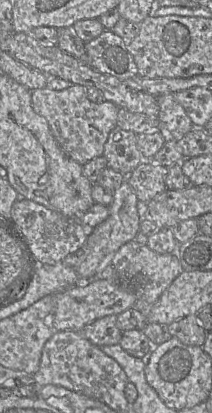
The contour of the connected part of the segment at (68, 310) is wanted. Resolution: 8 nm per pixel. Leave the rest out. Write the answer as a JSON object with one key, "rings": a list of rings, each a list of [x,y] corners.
{"rings":[[[93,278],[56,293],[56,307],[53,315],[53,328],[56,331],[82,329],[97,319],[108,315],[118,315],[131,308],[136,301],[135,293],[115,281]]]}

